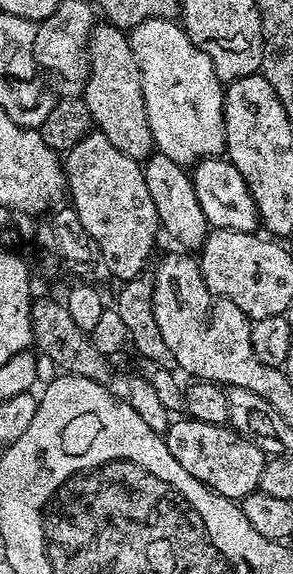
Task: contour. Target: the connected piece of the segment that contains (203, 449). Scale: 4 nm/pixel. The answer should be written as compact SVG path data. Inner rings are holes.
M190 418L172 419L165 433L169 454L177 458L178 464L227 500L242 502L246 496L258 489L262 470L268 457L253 442L249 442L227 424L197 422Z

